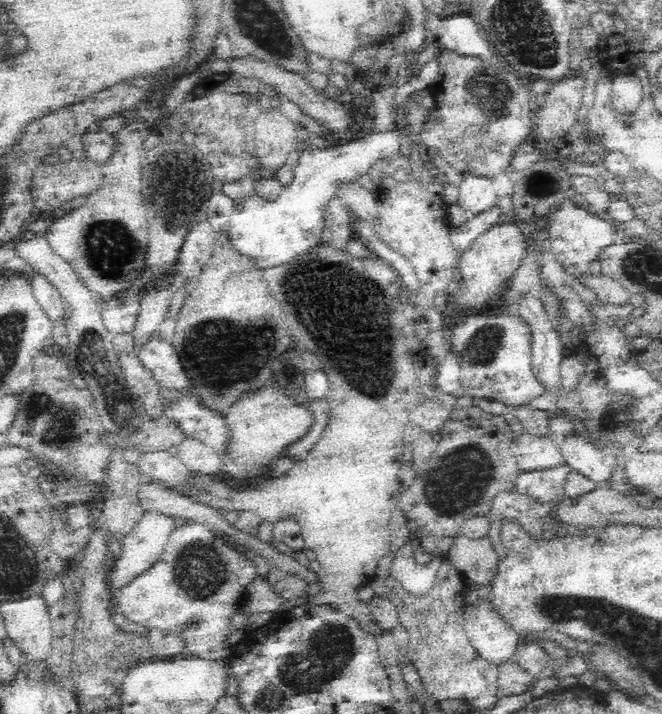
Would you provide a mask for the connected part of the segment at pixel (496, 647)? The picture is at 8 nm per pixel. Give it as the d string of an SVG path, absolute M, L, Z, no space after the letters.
M489 598L466 606L463 625L478 655L494 663L512 658L521 641L520 632L514 630Z

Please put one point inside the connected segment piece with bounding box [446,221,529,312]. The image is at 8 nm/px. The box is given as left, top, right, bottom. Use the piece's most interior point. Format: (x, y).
(483, 271)

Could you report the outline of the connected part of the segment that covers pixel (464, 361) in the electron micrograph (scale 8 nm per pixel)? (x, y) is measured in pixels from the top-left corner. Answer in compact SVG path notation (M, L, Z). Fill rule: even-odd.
M492 309L489 312L476 312L461 316L454 323L448 347L456 352L460 359L462 374L460 378L460 394L472 398L487 398L503 402L507 406L524 406L530 404L536 396L542 396L546 386L534 376L532 368L532 344L534 342L533 328L524 317L513 309Z

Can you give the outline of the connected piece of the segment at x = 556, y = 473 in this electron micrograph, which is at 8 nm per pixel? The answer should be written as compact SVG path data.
M568 464L550 468L550 470L520 473L518 476L518 494L527 494L543 502L560 502L565 500L564 484L572 469Z

